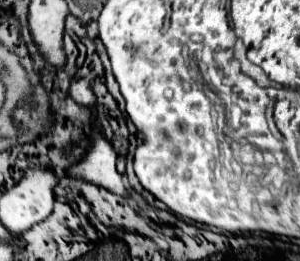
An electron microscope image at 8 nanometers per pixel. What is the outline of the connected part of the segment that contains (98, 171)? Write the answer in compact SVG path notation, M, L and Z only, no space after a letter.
M93 129L93 143L91 143L87 155L83 157L83 161L79 165L69 169L69 175L85 179L95 185L101 185L117 195L127 195L127 185L125 185L123 177L117 173L115 163L117 163L117 155L115 155L111 143L105 141L105 137L101 135L99 129Z

